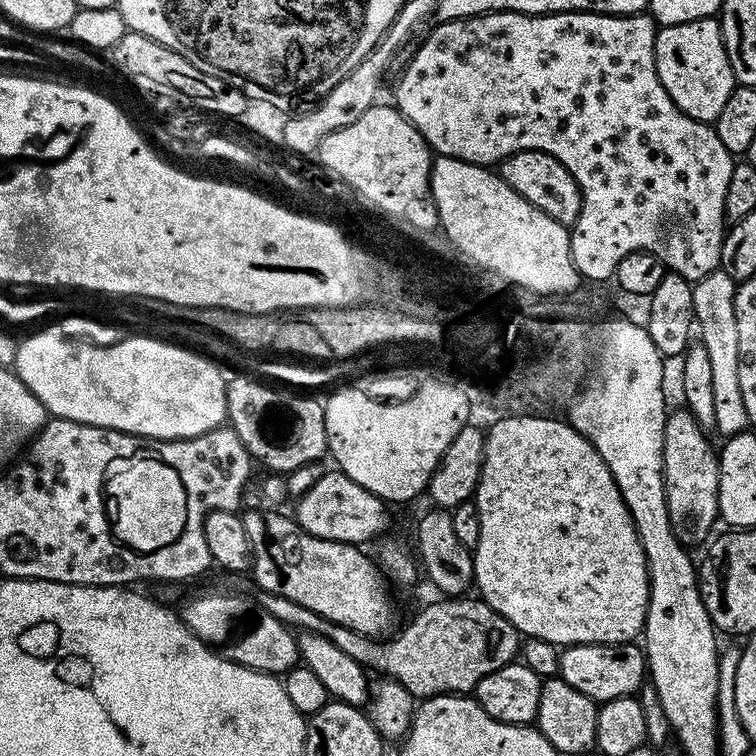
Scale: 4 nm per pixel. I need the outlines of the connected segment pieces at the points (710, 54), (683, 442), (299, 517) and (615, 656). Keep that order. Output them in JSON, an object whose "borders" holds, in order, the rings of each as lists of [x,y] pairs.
{"borders":[[[[716,18],[661,27],[656,34],[656,69],[658,78],[662,82],[662,86],[666,86],[672,101],[695,120],[715,122],[718,114],[722,114],[722,106],[726,106],[726,98],[730,98],[730,94],[738,86],[736,76],[730,66],[730,58],[724,49],[720,21]]],[[[688,410],[669,411],[664,427],[664,489],[668,517],[674,534],[685,546],[703,545],[709,539],[708,531],[718,524],[718,482],[720,461],[717,449],[707,440],[706,431]]],[[[339,470],[325,471],[320,475],[318,482],[310,486],[306,495],[299,497],[297,504],[300,505],[294,511],[296,523],[311,536],[323,540],[340,540],[344,544],[360,546],[363,540],[378,535],[388,524],[385,501]]],[[[639,643],[569,644],[561,651],[559,679],[574,690],[582,690],[586,698],[597,702],[636,696],[646,680],[646,657]]]]}

